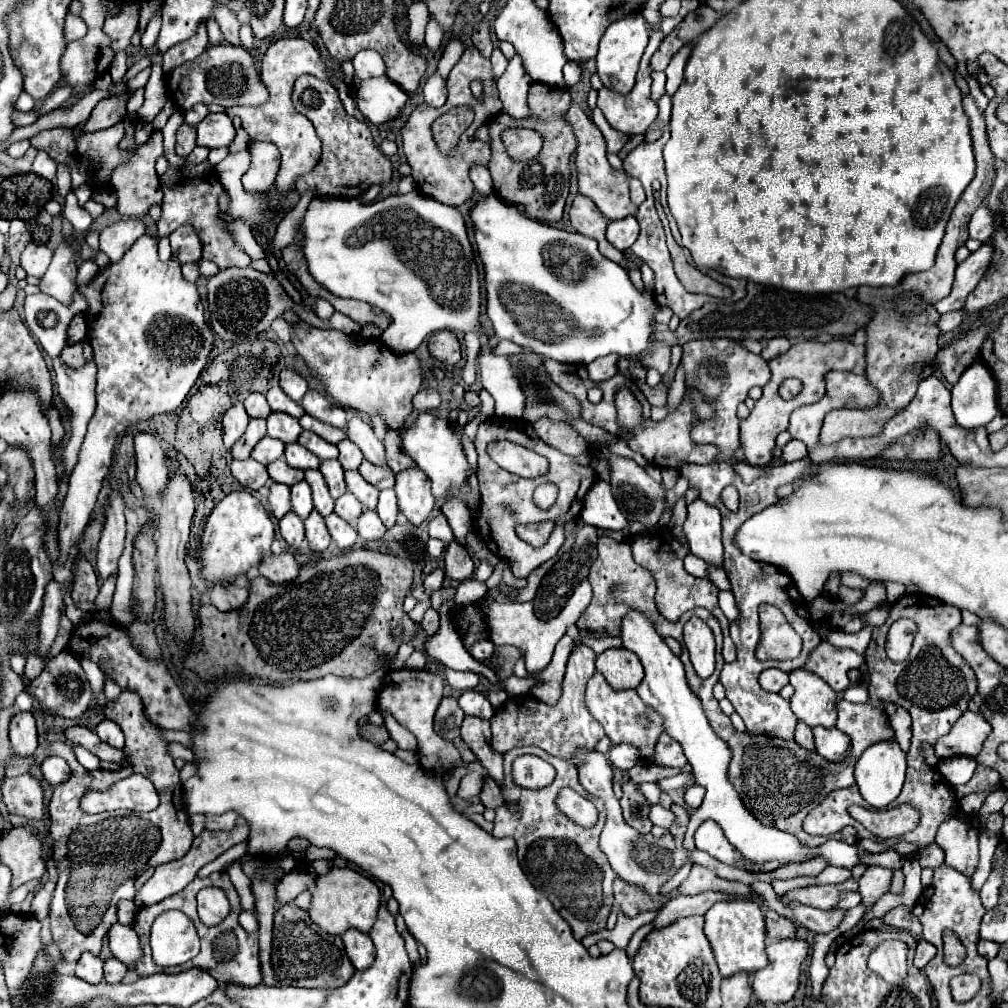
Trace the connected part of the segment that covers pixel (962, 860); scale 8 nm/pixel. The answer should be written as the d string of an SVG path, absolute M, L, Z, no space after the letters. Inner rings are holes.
M957 813L939 825L937 845L945 851L945 865L971 877L979 863L981 825L973 813Z

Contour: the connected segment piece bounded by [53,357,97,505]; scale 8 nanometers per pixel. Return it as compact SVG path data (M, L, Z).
M55 357L53 359L53 369L55 369L55 377L57 377L59 395L61 395L63 403L67 405L67 409L71 411L69 441L63 445L63 451L61 451L63 469L65 469L63 483L59 483L59 497L57 497L59 505L61 505L63 493L67 491L67 473L71 473L71 469L75 467L75 461L77 461L77 455L79 455L79 447L81 447L81 441L83 441L83 435L85 435L85 429L87 429L87 423L89 423L89 419L93 417L95 412L95 373L97 373L97 367L95 367L94 361L87 361L81 369L71 369L71 367L63 365L61 357Z

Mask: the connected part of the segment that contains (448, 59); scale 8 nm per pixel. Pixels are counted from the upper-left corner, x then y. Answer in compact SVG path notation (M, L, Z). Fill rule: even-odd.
M459 39L449 41L449 45L445 47L445 51L443 51L441 59L439 59L439 69L437 69L437 73L443 75L443 79L447 79L449 73L451 73L451 69L453 69L453 67L457 65L457 61L461 59L461 55L463 55L463 43L461 43Z

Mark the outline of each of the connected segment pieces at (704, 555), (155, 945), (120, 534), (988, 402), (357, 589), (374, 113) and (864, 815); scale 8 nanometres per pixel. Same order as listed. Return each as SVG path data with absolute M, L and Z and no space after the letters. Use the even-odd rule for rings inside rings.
M701 499L689 503L689 513L683 523L683 531L693 555L697 555L709 565L723 565L721 515L717 507Z
M179 911L161 913L151 929L153 961L161 967L183 965L199 953L199 935L193 921Z
M113 491L109 495L109 507L105 513L103 533L99 539L99 555L97 555L97 569L103 579L107 579L111 573L117 571L117 559L123 551L123 539L125 539L125 501L119 491Z
M983 361L969 365L953 385L953 413L965 429L985 427L997 413L997 385Z
M353 549L353 551L345 551L337 557L331 559L321 559L321 561L309 561L305 565L299 567L299 575L295 581L289 583L281 583L275 585L271 581L267 581L265 577L255 577L253 581L249 581L249 597L247 603L239 609L233 611L219 611L215 609L211 603L201 603L199 605L199 627L201 627L201 645L197 647L197 651L191 651L189 655L183 657L183 667L195 671L201 679L217 679L223 675L233 675L233 673L243 673L243 675L253 675L259 677L263 681L277 681L277 683L285 683L285 681L305 681L305 679L319 679L323 675L339 675L339 677L355 677L355 679L363 679L371 673L375 673L377 669L383 667L383 661L391 661L397 653L397 647L401 645L401 639L393 639L391 637L391 629L393 627L403 627L405 635L403 635L403 643L411 643L419 625L409 619L409 615L403 611L403 599L409 593L413 583L413 565L407 563L405 559L393 557L393 555L385 555L379 551L369 551L369 549Z
M389 77L363 81L355 95L359 111L371 125L383 125L397 119L407 103L407 93L403 93Z
M851 805L849 815L857 819L867 831L871 831L879 839L891 839L891 837L901 837L913 827L919 825L919 807L915 805L897 805L887 811L873 811L865 809L859 805Z

